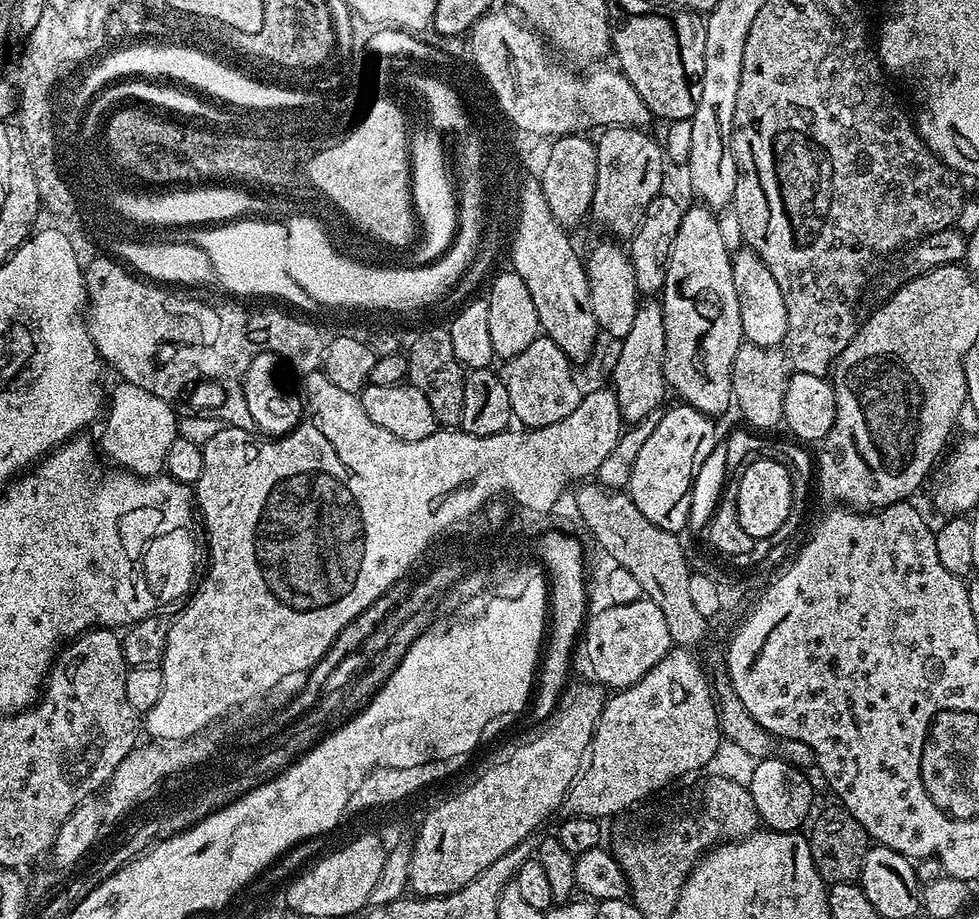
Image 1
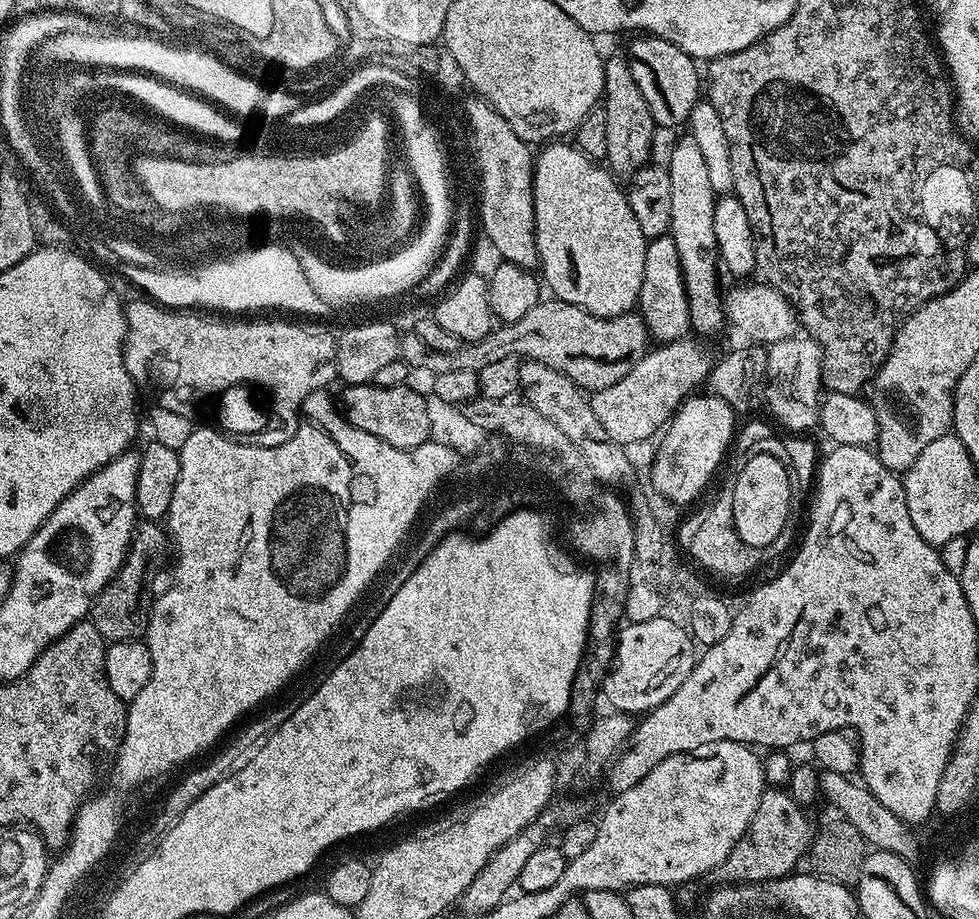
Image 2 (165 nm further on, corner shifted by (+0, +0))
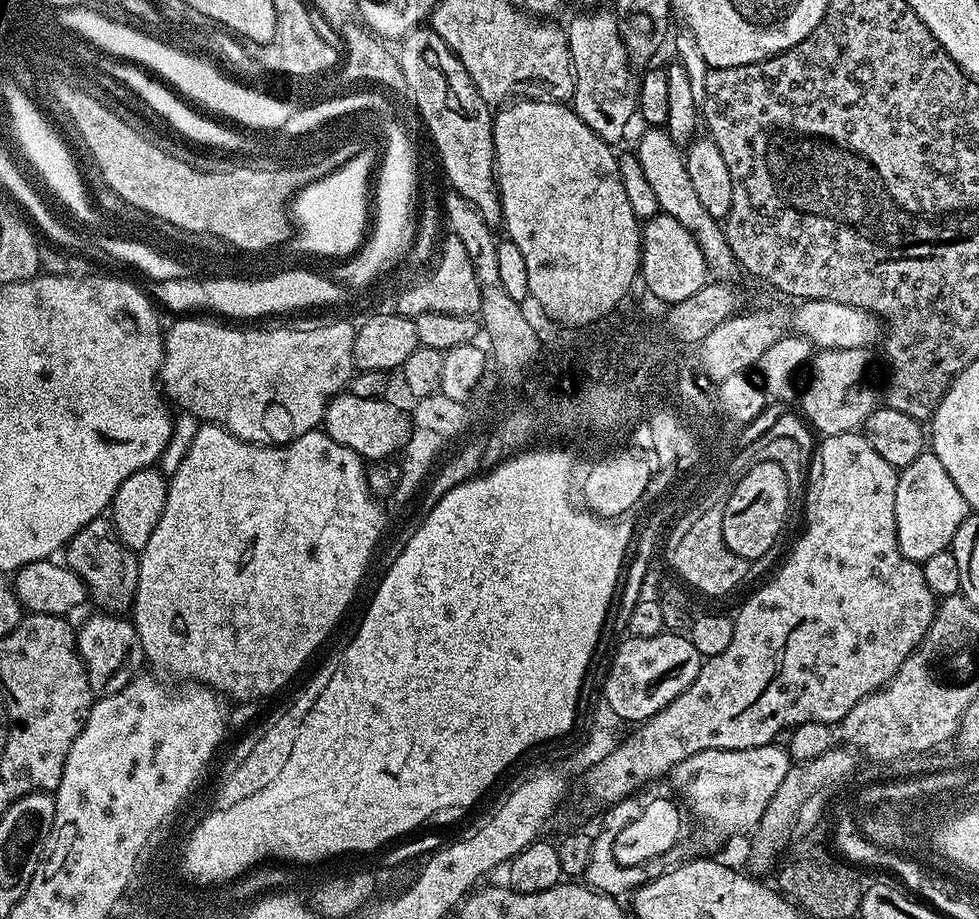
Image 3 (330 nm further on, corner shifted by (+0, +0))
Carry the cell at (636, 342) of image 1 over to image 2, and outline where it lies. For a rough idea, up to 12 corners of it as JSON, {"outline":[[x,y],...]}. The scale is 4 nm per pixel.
{"outline":[[671,234],[651,237],[638,315],[660,344],[689,335]]}

